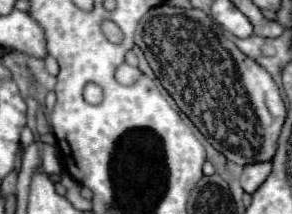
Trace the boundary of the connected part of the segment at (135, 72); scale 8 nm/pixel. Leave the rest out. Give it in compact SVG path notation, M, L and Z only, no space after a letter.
M121 64L115 72L115 78L121 84L135 84L141 78L141 70L135 66L129 66L129 64Z

